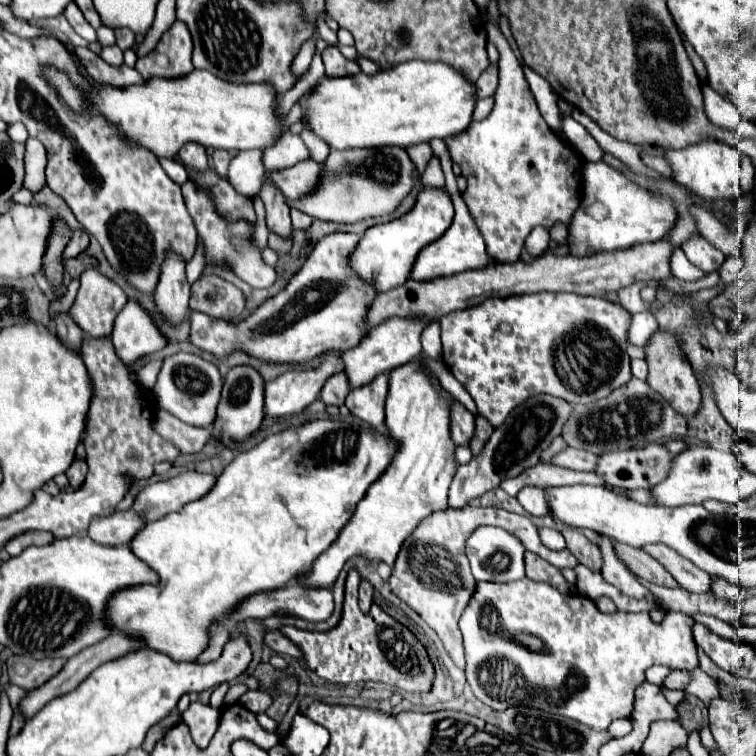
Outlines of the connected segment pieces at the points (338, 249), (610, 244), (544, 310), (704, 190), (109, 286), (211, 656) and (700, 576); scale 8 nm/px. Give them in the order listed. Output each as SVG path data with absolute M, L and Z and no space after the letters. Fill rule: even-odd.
M334 232L316 242L304 266L290 278L288 286L262 302L242 322L190 312L190 342L200 350L224 360L234 352L244 352L266 364L306 364L312 358L336 350L354 348L364 336L364 312L374 300L374 288L364 284L350 268L348 256L358 244L358 234Z
M586 160L582 164L582 182L584 182L582 194L586 194L586 196L582 196L580 206L568 224L568 238L566 238L566 246L572 256L592 256L598 252L624 250L624 248L632 248L636 244L642 244L642 240L656 242L656 240L662 240L670 232L670 228L674 226L676 210L668 198L660 198L660 196L646 192L644 188L630 182L624 174L620 174L618 170L610 168L604 162L588 162Z
M540 292L508 298L486 298L472 308L456 310L440 318L442 358L456 380L468 390L468 394L476 402L478 412L488 418L492 426L498 426L512 412L512 408L522 404L528 396L540 392L560 396L570 404L588 404L624 386L632 376L630 358L626 352L626 336L630 324L632 314L626 312L626 308L598 296ZM502 322L510 324L508 334L500 330Z
M700 142L682 150L664 150L664 160L672 168L672 178L706 200L738 200L754 188L754 164L728 142Z
M86 270L80 276L80 288L70 316L88 336L110 336L112 322L126 302L128 298L116 282L96 270Z
M222 620L220 624L216 624L216 628L212 628L210 648L206 648L206 650L196 658L196 662L206 664L206 662L216 660L216 658L222 654L222 648L224 648L224 644L228 642L228 636L230 636L230 632L228 632L228 628L224 626L224 622L226 622L226 620Z
M646 544L644 552L656 558L680 584L680 588L688 592L708 592L710 590L710 576L700 570L696 564L680 556L676 550L664 544Z

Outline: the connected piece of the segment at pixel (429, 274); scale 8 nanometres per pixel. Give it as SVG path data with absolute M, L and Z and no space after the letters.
M434 138L430 142L434 154L440 158L442 162L442 170L444 170L444 176L446 176L446 188L450 190L452 194L452 202L454 202L454 220L450 224L450 228L432 244L428 244L426 248L420 250L418 258L416 258L416 268L412 268L412 274L410 278L412 280L434 280L434 278L442 278L442 276L452 276L452 274L458 274L458 272L464 272L464 270L476 270L476 268L484 268L490 264L490 258L486 254L486 244L456 188L456 176L452 172L452 160L450 160L450 154L448 154L448 148L444 144L444 140L440 138Z

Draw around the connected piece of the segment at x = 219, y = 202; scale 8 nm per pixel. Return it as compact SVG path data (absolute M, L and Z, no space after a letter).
M212 170L204 172L204 176L196 176L196 172L190 172L190 178L200 180L200 184L208 184L208 192L214 194L216 206L220 208L220 212L228 218L228 220L236 220L236 218L244 218L248 222L256 222L256 214L252 208L252 200L246 196L240 196L228 180L216 176Z

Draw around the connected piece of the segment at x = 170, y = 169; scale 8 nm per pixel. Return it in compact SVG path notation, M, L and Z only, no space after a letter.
M160 158L160 164L162 164L164 172L166 172L176 184L184 184L184 182L188 180L188 172L186 172L186 168L184 168L178 160L164 160L164 158Z

